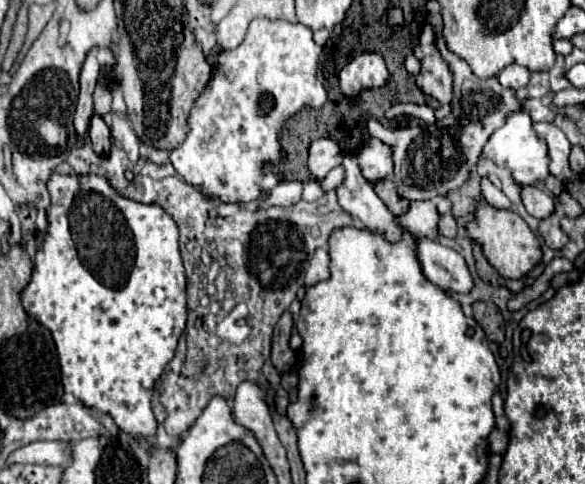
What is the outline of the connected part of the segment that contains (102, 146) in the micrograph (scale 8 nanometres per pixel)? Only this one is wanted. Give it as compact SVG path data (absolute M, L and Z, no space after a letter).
M93 114L91 116L91 122L89 122L89 138L93 142L93 150L97 154L107 154L109 152L109 126L105 124L105 120L99 116L99 114Z

